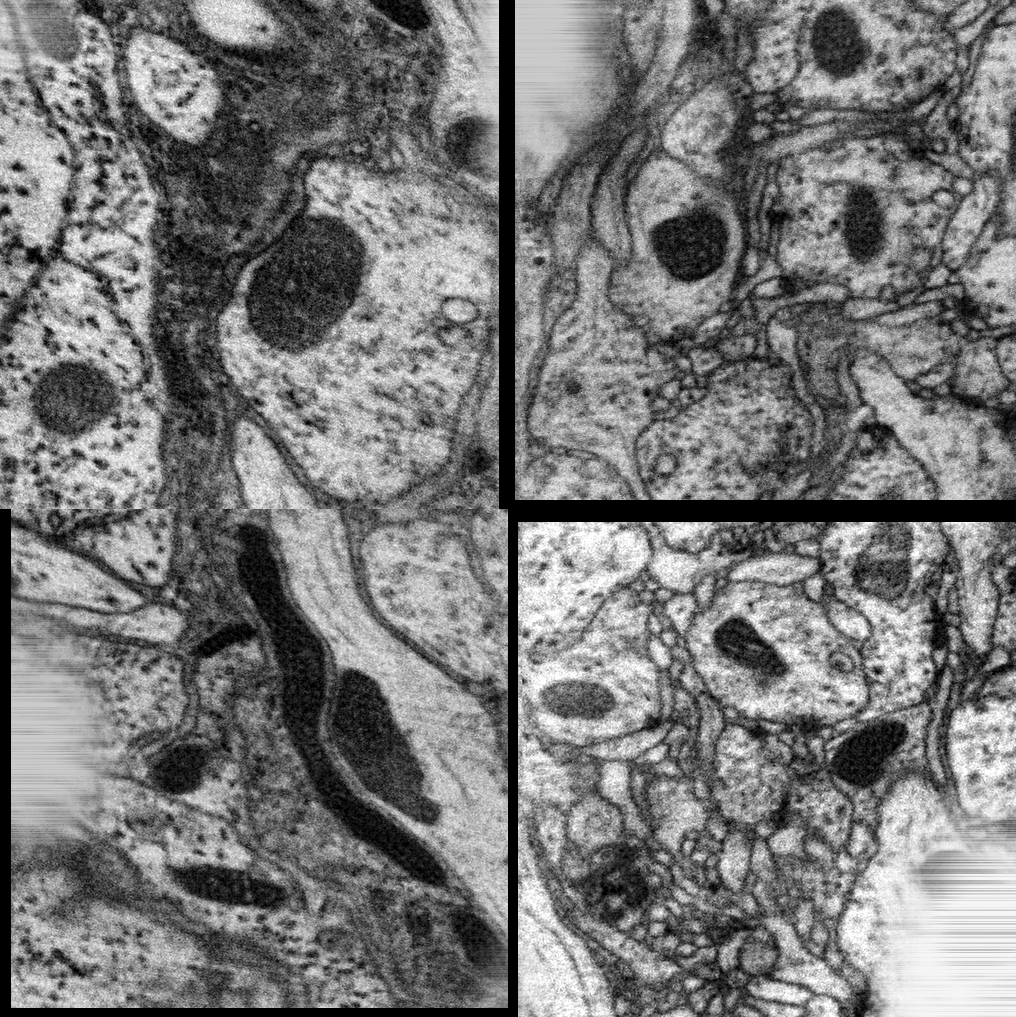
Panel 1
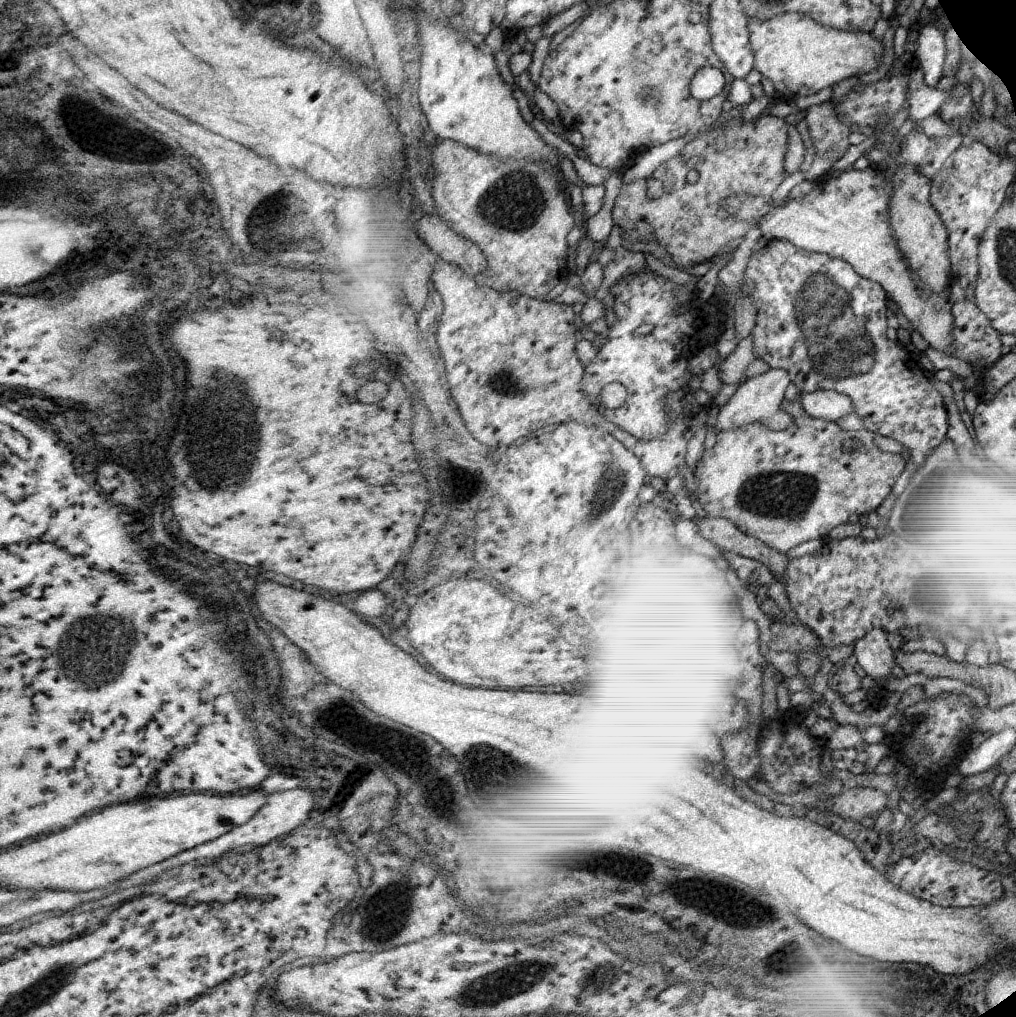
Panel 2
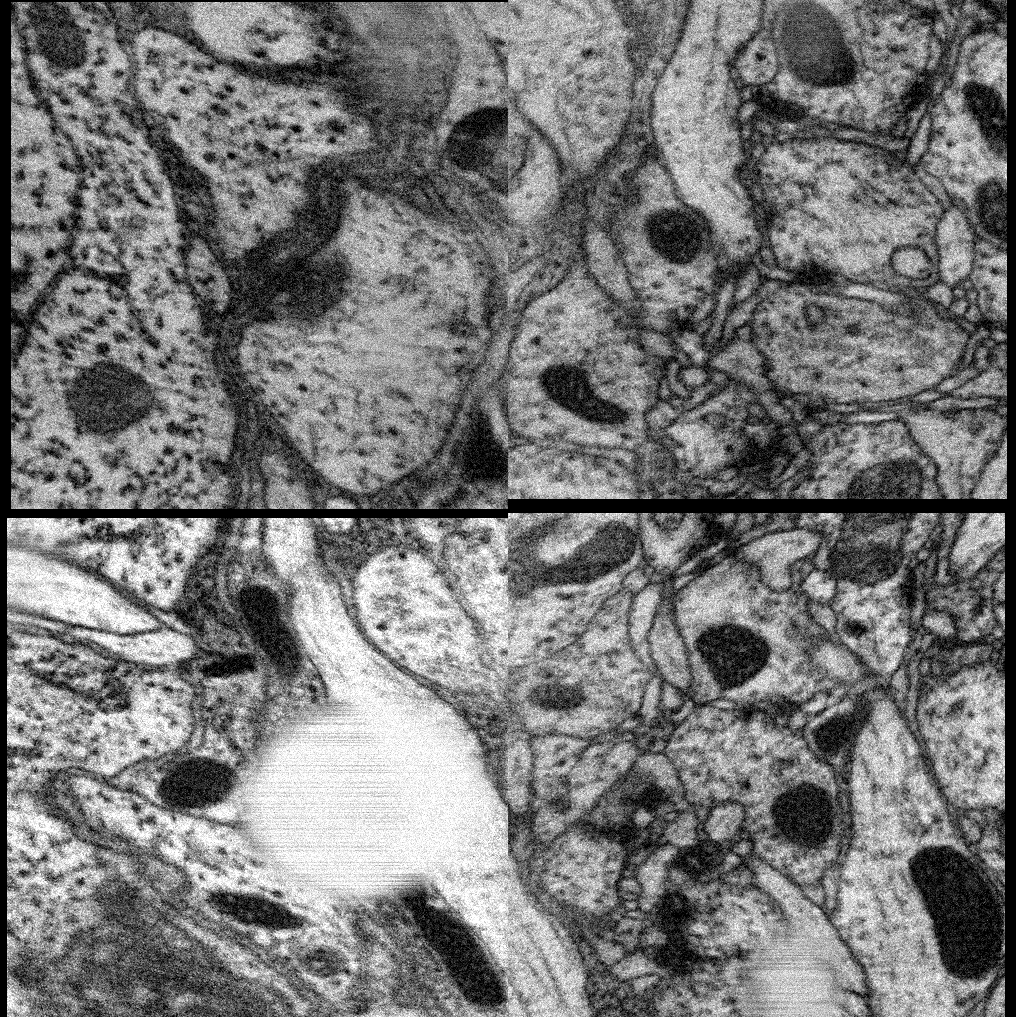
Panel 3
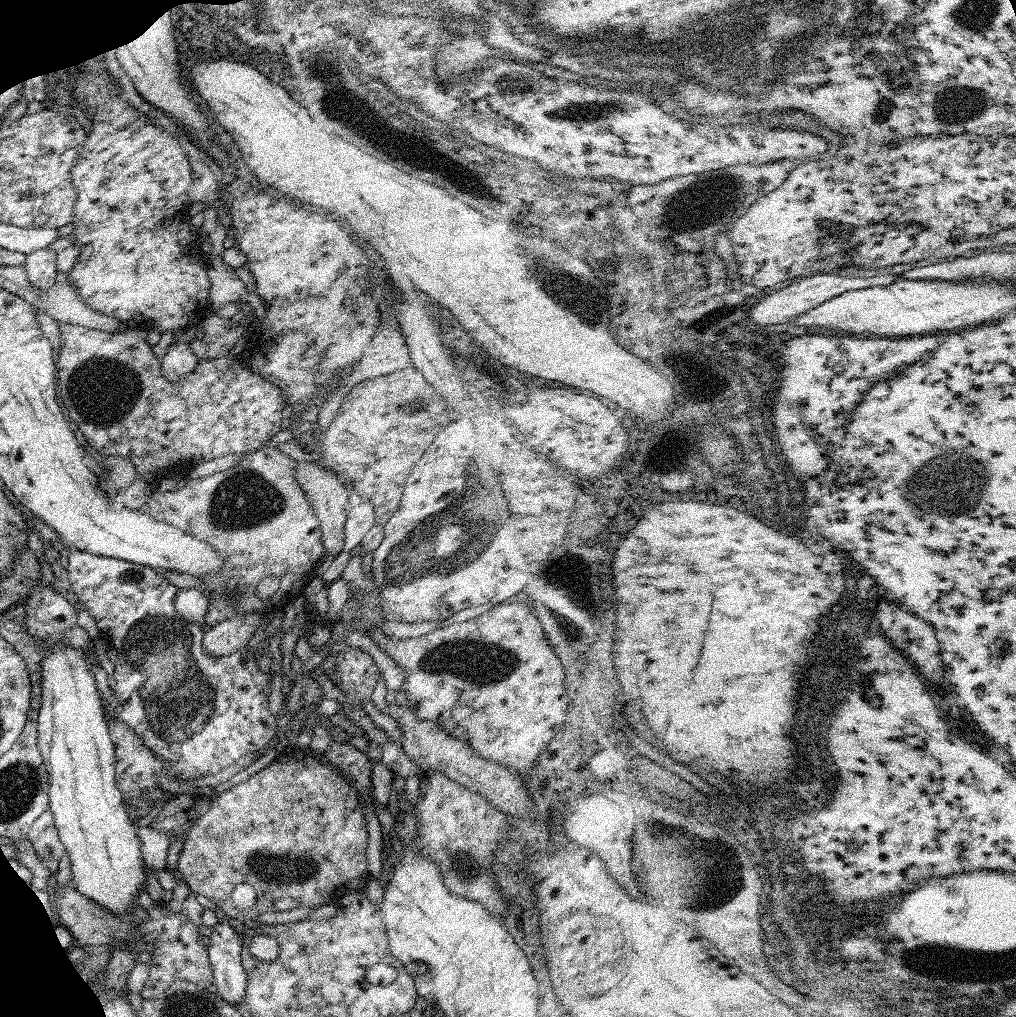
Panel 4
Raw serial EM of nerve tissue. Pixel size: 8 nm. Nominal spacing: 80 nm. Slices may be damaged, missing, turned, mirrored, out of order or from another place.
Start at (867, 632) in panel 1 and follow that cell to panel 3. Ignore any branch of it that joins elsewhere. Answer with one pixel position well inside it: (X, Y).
(820, 586)

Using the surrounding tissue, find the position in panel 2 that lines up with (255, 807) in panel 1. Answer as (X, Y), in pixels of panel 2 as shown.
(461, 910)

